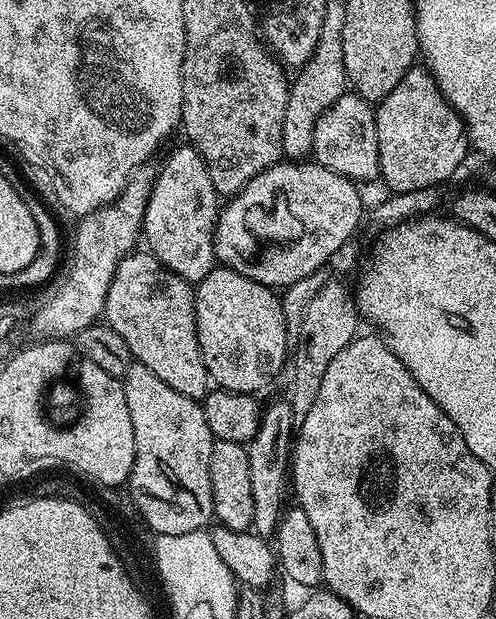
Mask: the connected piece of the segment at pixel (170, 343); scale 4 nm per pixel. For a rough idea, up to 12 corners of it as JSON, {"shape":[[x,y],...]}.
{"shape":[[155,255],[122,258],[104,319],[131,356],[201,401],[212,380],[194,287]]}

